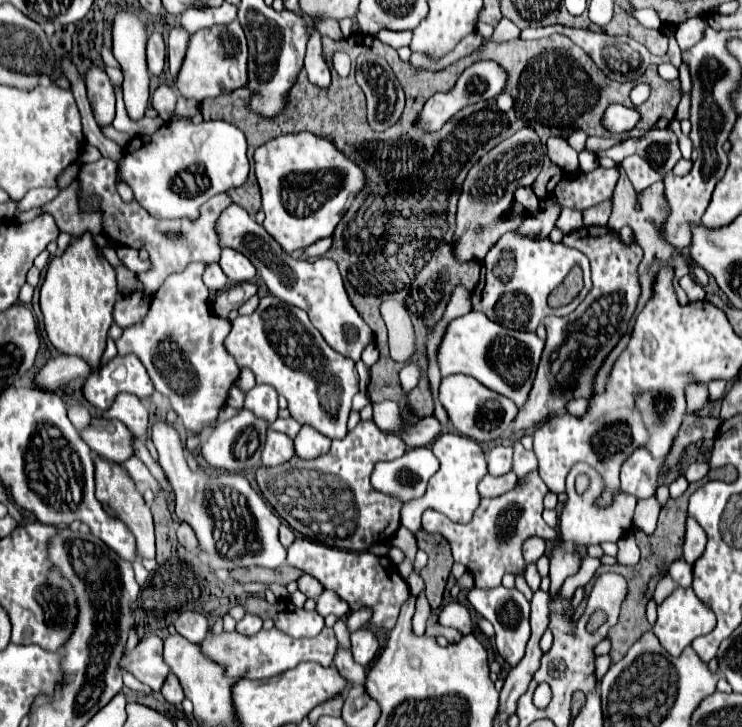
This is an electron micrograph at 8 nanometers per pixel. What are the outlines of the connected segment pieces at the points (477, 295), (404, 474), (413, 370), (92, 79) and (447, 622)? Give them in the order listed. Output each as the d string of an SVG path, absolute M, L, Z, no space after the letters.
M507 232L489 250L481 266L479 286L473 290L473 310L481 310L493 322L523 332L535 332L539 322L553 314L547 306L547 296L555 290L573 266L581 266L585 278L585 292L591 288L589 280L589 260L579 250L567 248L563 244L553 244L549 238L533 240L529 236L519 236Z
M411 448L401 458L379 462L373 470L371 484L385 494L395 494L401 502L423 496L427 480L439 470L439 460L431 448Z
M409 364L409 366L405 366L403 370L401 370L401 386L403 386L403 392L407 394L407 392L411 392L415 386L417 386L417 382L419 382L419 368L415 366L415 364Z
M91 66L85 76L85 84L97 124L111 124L115 118L115 90L109 76L101 68Z
M457 602L445 604L439 610L437 624L439 626L447 626L447 628L455 628L461 634L471 634L473 632L473 620L471 620L469 610L463 604L457 604Z

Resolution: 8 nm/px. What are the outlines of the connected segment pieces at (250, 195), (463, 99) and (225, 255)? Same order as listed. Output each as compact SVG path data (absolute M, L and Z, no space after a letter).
M251 172L247 182L241 188L233 188L227 192L231 196L231 200L239 206L243 206L249 216L255 216L261 210L261 194L259 194L259 184L255 180L255 174Z
M479 60L475 64L471 64L461 76L459 80L455 82L455 86L447 92L437 92L435 96L431 96L419 116L419 126L423 130L429 130L429 132L435 132L439 130L451 116L455 116L459 110L463 110L465 106L471 106L471 104L477 104L481 100L491 100L495 98L497 94L501 94L503 86L507 82L507 72L497 64L497 62L491 62L491 60Z
M225 248L221 252L219 266L223 268L223 272L231 282L247 282L255 276L255 266L251 264L251 260L231 248Z

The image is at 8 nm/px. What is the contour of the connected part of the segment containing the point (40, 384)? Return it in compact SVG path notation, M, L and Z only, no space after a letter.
M57 356L49 358L45 366L33 376L31 384L45 392L55 392L73 378L87 378L91 372L89 364L77 356Z

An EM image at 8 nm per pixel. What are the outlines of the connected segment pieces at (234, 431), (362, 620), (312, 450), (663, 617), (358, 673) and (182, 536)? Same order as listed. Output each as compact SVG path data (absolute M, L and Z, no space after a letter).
M241 410L239 414L235 414L233 418L217 424L207 442L201 444L201 454L207 460L209 466L217 468L217 470L227 470L227 472L243 472L247 468L253 468L259 464L259 456L261 456L261 448L251 456L251 460L239 462L233 456L233 444L239 436L239 432L243 428L255 428L259 432L261 438L261 446L265 442L265 432L267 432L267 424L261 418L255 418L255 414L251 410Z
M361 608L359 612L351 612L349 616L347 616L347 630L349 632L355 632L355 630L359 630L359 628L363 628L365 624L367 624L367 620L369 620L369 614L371 614L370 608Z
M303 426L301 432L295 438L295 454L299 458L319 458L327 454L331 448L331 440L327 440L323 434L319 434L315 428Z
M679 586L677 590L673 590L659 606L657 606L657 622L653 626L653 634L657 636L657 640L661 642L661 646L671 654L671 656L679 656L683 652L683 648L687 648L697 636L705 636L715 628L715 614L711 612L711 608L707 604L703 604L693 588L683 588Z
M337 650L333 664L337 666L339 674L343 678L347 678L347 682L351 682L351 686L363 686L363 682L365 682L365 668L353 660L349 650Z
M181 522L177 528L177 538L185 548L197 548L197 536L193 532L193 528L187 522Z

